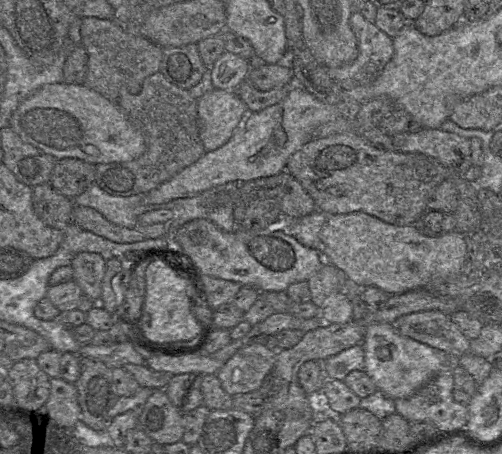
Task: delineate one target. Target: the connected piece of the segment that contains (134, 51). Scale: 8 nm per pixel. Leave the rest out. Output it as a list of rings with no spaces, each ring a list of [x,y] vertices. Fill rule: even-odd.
[[[83,17],[80,32],[82,45],[88,54],[87,73],[83,84],[100,93],[111,102],[117,105],[119,104],[121,90],[123,88],[132,94],[140,92],[144,79],[159,72],[163,48],[142,35],[136,36],[125,32],[113,20],[97,17]]]

